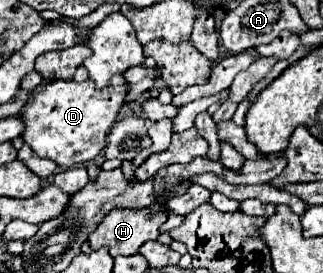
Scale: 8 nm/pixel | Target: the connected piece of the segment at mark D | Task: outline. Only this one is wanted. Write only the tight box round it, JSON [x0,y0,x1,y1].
[18,74,126,170]

